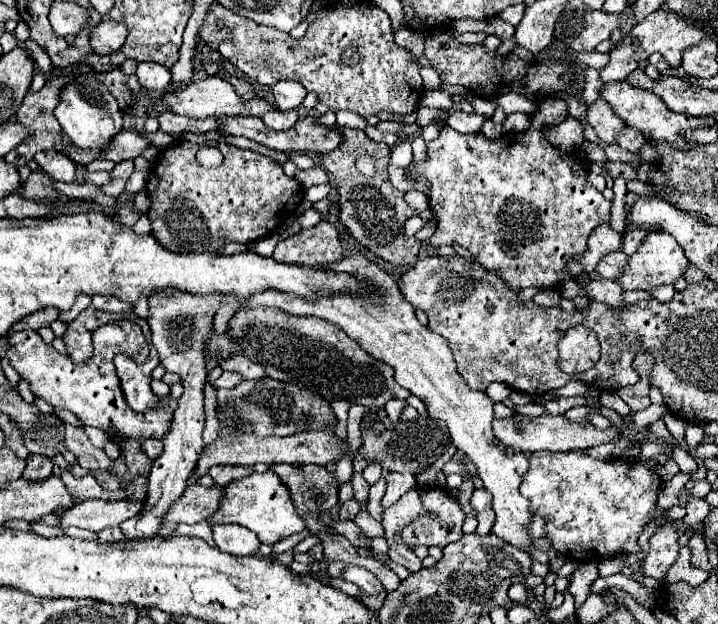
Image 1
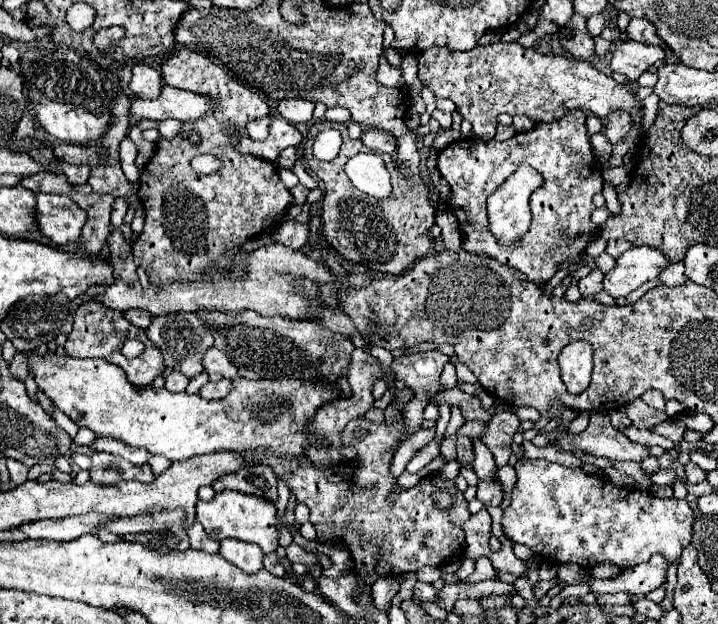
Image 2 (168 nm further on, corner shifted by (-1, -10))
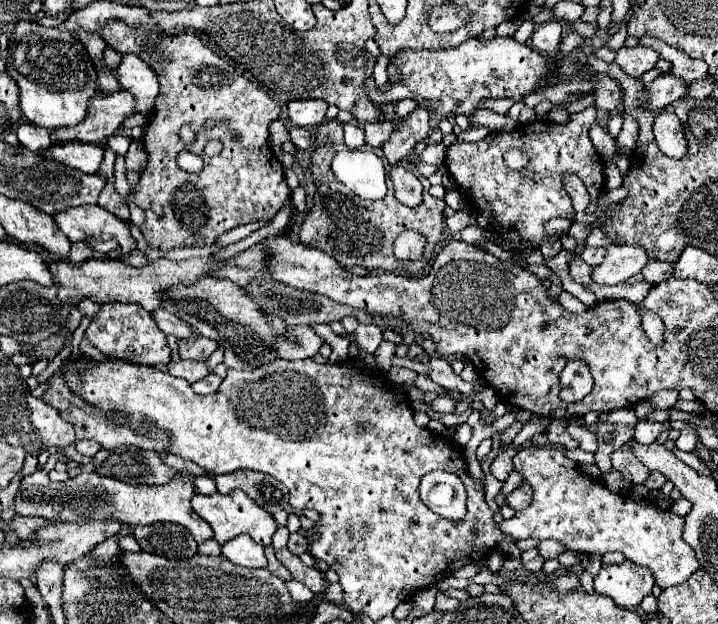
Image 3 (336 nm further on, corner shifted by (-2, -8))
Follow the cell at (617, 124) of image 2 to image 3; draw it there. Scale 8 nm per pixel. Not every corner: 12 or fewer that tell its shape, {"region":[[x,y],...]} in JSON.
{"region":[[602,78],[594,86],[596,108],[622,112],[622,92],[616,80]]}

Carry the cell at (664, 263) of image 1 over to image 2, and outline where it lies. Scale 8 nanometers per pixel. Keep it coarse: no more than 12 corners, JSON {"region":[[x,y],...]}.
{"region":[[633,246],[605,274],[613,298],[659,276],[669,260],[651,246]]}

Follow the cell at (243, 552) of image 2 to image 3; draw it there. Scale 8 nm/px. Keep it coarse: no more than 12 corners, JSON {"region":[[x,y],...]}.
{"region":[[248,534],[222,546],[222,554],[236,566],[264,568],[264,548]]}

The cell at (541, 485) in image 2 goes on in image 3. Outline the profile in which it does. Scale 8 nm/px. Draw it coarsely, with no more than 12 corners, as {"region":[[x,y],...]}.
{"region":[[522,448],[514,540],[622,552],[664,590],[698,568],[684,518],[616,494],[562,450]]}

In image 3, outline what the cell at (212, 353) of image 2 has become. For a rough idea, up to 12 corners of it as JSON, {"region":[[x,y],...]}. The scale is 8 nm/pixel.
{"region":[[210,338],[178,342],[182,360],[204,362],[218,348]]}

